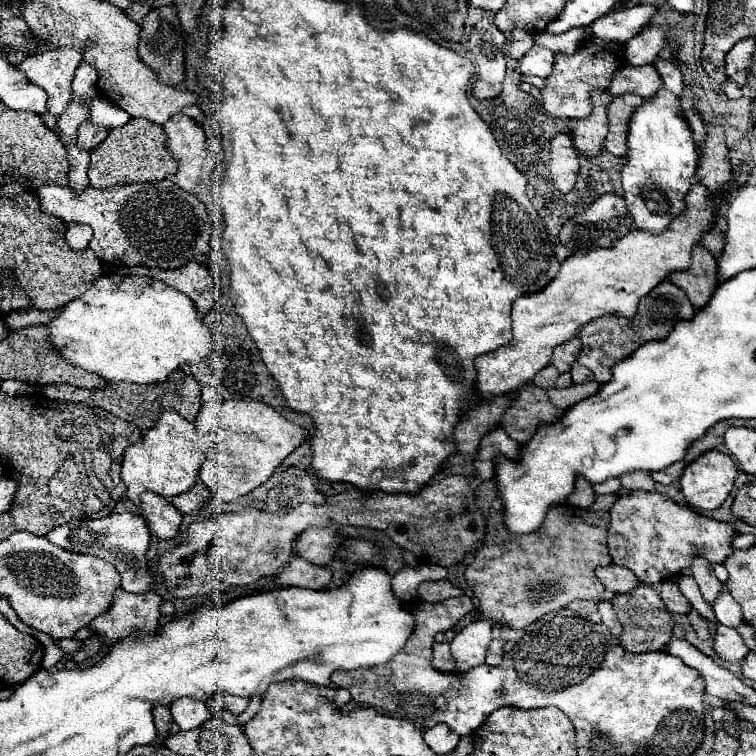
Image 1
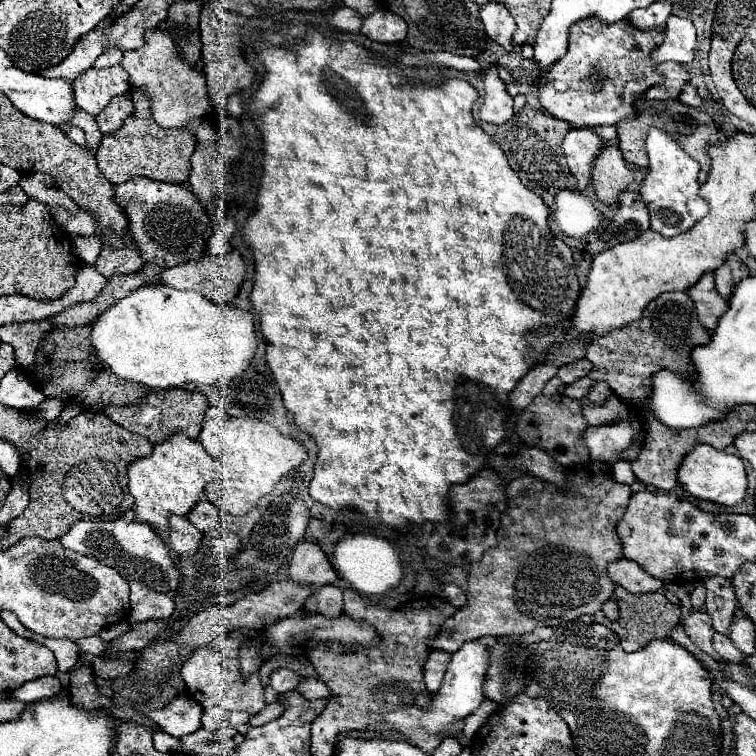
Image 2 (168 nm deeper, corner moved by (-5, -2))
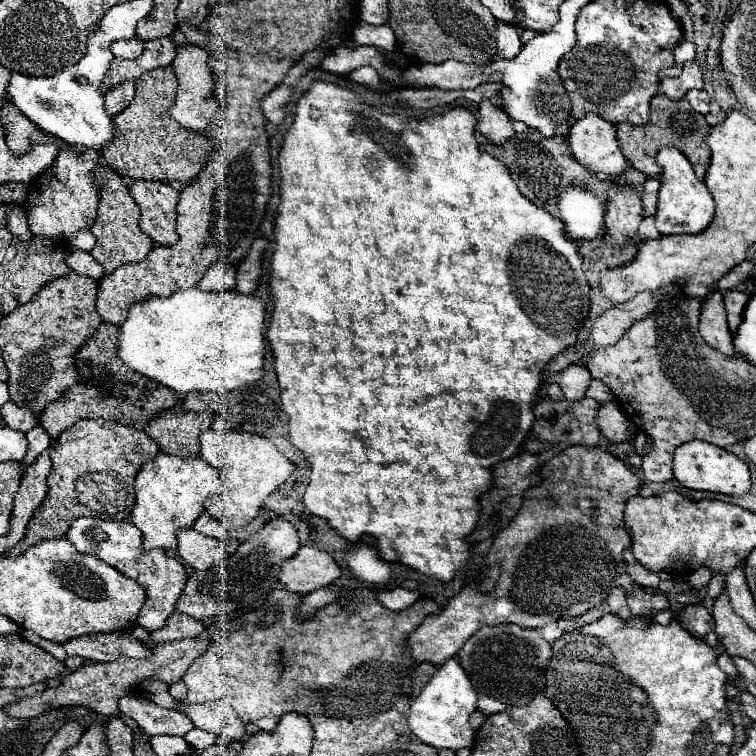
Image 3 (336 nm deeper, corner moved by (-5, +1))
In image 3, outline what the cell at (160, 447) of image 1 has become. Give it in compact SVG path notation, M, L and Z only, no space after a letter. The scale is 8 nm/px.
M158 454L154 462L146 462L136 478L136 504L132 510L132 524L142 532L144 550L176 550L176 532L192 528L196 518L204 512L204 500L220 492L218 472L202 458L166 458Z

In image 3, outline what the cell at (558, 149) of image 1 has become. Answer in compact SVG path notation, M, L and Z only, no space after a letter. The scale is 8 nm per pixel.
M588 114L586 118L578 120L572 128L570 128L570 136L568 136L568 142L570 142L570 150L572 150L572 156L584 166L588 168L592 174L606 174L606 176L614 176L614 174L620 174L628 162L624 162L624 156L622 156L622 150L618 146L618 140L616 140L616 126L604 118L600 118L598 114Z

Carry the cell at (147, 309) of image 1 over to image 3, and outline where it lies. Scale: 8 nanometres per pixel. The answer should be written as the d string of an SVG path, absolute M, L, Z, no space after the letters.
M190 288L190 290L180 290L176 292L174 296L168 296L168 298L148 298L144 300L142 304L134 304L128 312L128 320L122 324L120 328L120 334L118 334L118 342L120 342L120 348L118 348L118 356L126 362L126 366L130 366L132 370L136 370L138 374L146 376L146 378L152 378L176 392L182 392L182 394L188 394L188 392L232 392L244 384L250 384L250 382L258 382L262 380L264 376L264 328L266 328L266 304L252 296L252 294L240 294L240 292L202 292L200 288Z

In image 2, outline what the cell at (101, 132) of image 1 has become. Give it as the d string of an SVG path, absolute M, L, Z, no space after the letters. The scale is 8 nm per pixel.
M118 95L110 101L110 105L106 105L98 115L96 115L96 123L102 135L110 135L114 133L118 127L122 127L122 121L134 111L132 99L128 95Z

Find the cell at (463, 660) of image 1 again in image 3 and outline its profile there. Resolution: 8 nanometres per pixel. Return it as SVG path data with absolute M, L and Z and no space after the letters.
M450 658L446 664L438 668L438 672L432 676L432 680L422 688L420 696L412 702L408 712L408 726L412 734L434 748L470 748L474 742L474 730L468 724L470 714L476 710L478 694L474 694L474 688L470 686L470 680L466 678L466 672L458 666L456 658Z

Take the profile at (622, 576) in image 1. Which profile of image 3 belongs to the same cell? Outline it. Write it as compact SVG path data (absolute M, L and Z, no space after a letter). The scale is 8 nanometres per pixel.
M630 550L624 552L624 560L626 560L626 564L628 564L628 574L634 578L636 584L646 586L646 588L658 588L658 584L660 584L658 574L646 570L646 568L634 558L634 554L632 554Z

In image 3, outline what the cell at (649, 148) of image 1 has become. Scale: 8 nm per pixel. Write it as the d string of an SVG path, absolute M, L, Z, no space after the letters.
M662 148L656 154L656 162L662 166L662 186L658 192L658 212L656 212L656 228L660 234L700 234L710 226L714 218L714 198L706 184L696 178L686 156L676 148Z

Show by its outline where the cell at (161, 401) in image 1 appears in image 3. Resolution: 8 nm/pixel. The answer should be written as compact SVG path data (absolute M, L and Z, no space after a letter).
M162 412L146 424L146 432L158 442L166 458L196 458L200 452L198 436L212 424L212 412Z

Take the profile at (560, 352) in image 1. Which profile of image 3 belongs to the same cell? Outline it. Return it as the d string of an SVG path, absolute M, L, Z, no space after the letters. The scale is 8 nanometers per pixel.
M582 364L566 366L558 376L558 384L564 390L564 396L568 402L582 400L586 388L590 386L590 380L592 380L590 372Z

